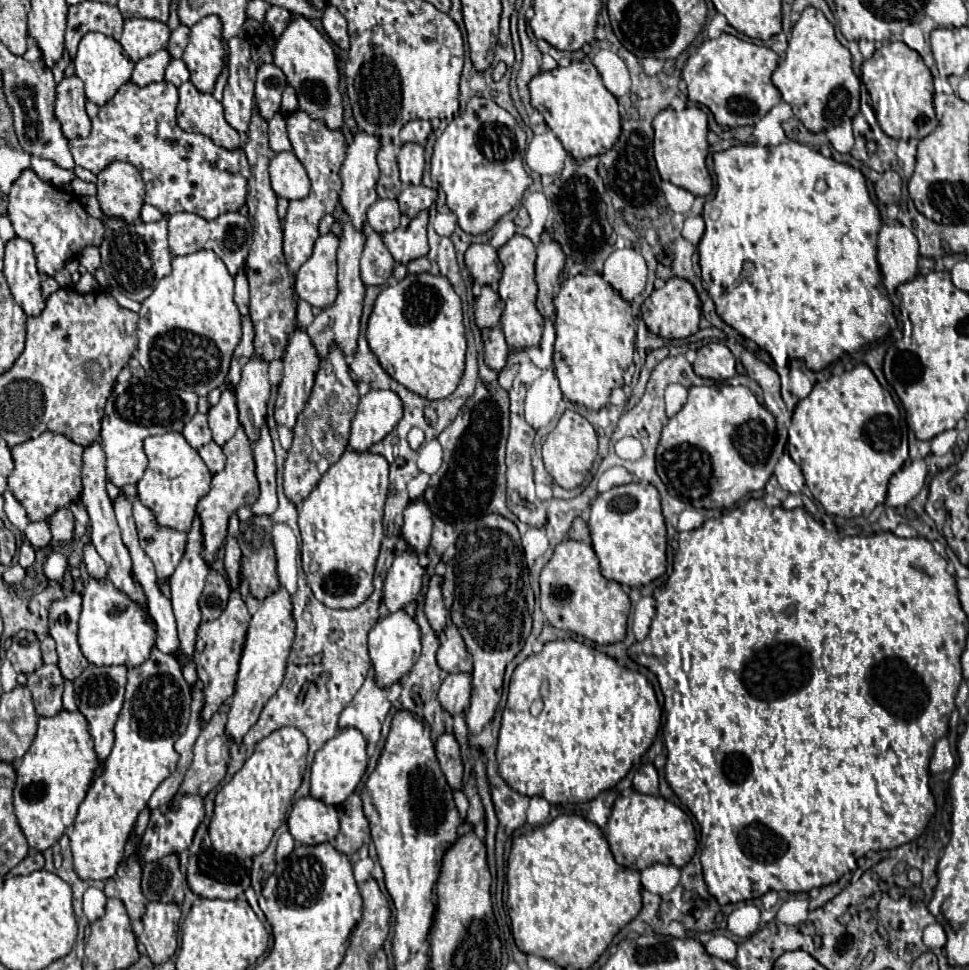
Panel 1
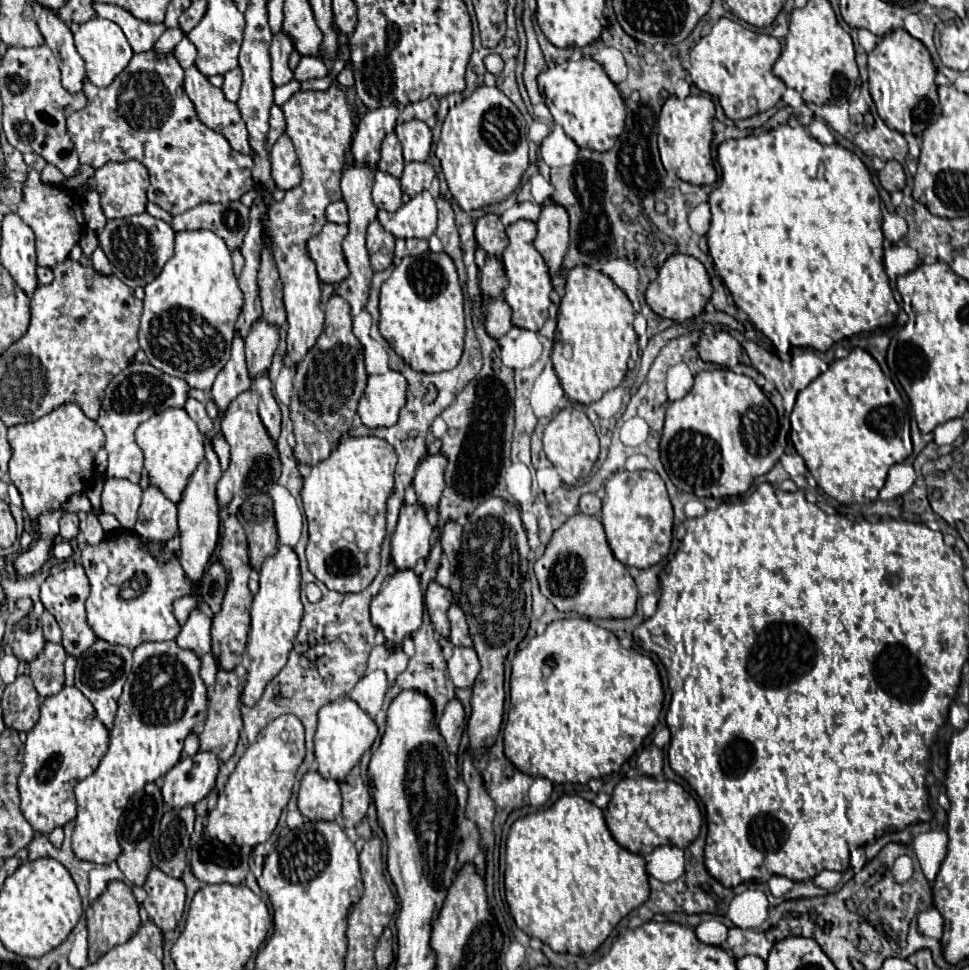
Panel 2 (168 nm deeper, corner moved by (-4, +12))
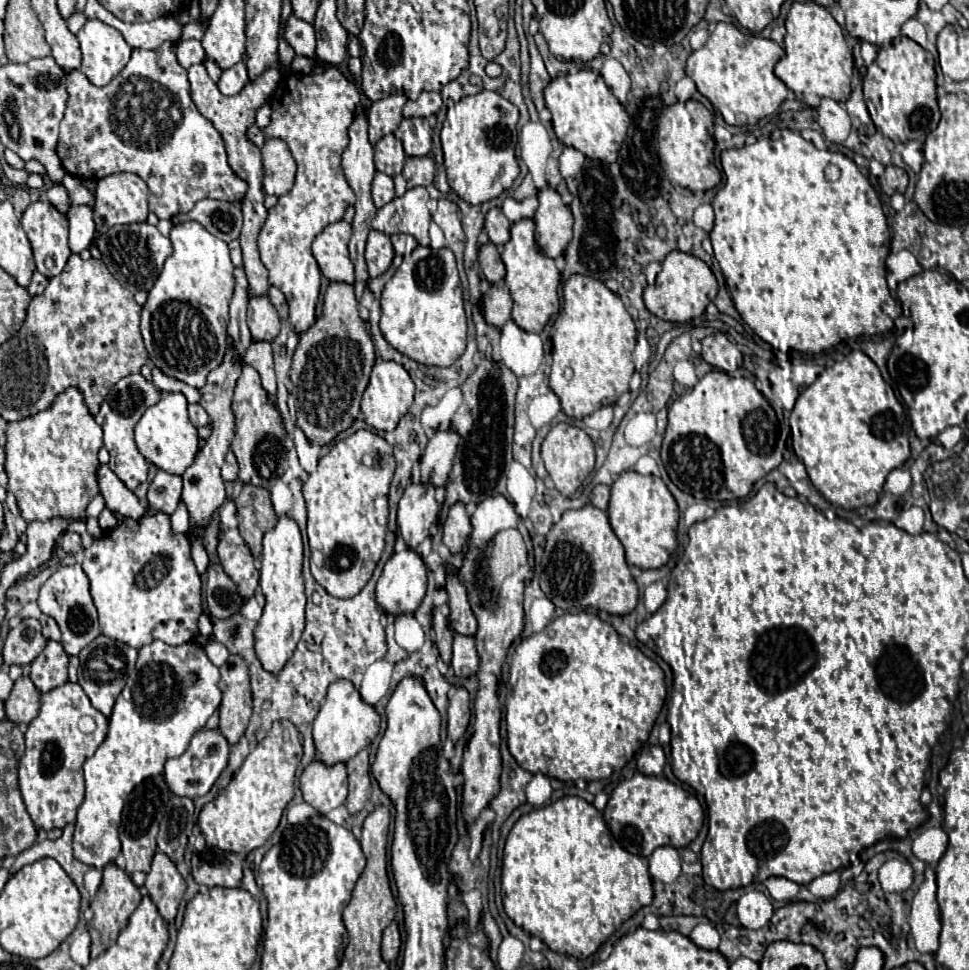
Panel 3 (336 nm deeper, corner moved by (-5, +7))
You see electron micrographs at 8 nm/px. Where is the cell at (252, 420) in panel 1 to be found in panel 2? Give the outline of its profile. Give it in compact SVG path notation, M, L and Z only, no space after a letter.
M264 318L256 320L246 336L246 362L250 376L262 374L272 364L272 354L278 346L278 330Z

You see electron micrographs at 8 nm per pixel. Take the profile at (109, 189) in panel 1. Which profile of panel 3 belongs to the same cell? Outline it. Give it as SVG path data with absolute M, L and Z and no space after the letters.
M117 173L97 181L95 229L103 235L117 223L147 221L147 183L135 173Z

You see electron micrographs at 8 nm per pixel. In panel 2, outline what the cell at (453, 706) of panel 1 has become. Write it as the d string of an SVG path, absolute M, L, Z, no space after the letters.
M454 646L454 654L448 660L448 674L454 686L458 688L472 686L478 672L480 672L480 660L476 656L476 650L466 646Z

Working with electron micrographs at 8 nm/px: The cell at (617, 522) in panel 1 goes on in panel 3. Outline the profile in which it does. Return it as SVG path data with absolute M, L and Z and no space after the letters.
M625 471L611 485L611 501L607 517L617 539L625 547L625 557L629 567L639 567L639 569L663 567L677 547L675 531L679 521L679 509L673 495L661 481L661 477L653 475L645 477L635 471Z

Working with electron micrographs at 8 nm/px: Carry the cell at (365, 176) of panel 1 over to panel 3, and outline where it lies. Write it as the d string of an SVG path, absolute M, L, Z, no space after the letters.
M389 95L387 99L379 99L371 105L369 113L367 113L367 121L369 121L369 139L371 139L371 145L375 145L383 135L389 135L393 133L403 115L401 115L401 109L405 105L407 97L405 95Z

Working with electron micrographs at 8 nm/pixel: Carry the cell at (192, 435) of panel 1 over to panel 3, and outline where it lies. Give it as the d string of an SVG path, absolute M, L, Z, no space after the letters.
M189 405L189 419L197 429L209 423L209 417L201 405Z

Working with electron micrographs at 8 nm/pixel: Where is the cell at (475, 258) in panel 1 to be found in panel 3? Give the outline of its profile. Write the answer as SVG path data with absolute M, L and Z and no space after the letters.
M491 209L485 215L485 231L489 235L489 241L495 243L497 247L505 245L509 237L509 229L511 229L511 221L501 213L501 209Z

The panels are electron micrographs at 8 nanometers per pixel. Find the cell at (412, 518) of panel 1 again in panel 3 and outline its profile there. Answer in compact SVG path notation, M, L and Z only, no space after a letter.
M451 429L437 431L435 437L429 439L421 457L421 483L431 483L433 487L443 487L447 483L457 443L459 435Z

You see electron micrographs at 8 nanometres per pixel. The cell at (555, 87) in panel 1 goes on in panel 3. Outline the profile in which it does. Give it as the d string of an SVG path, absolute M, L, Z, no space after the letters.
M591 69L569 73L567 77L553 79L545 87L545 103L553 115L553 129L563 145L581 151L589 159L615 161L619 147L627 135L629 115L624 107L611 95L603 77Z

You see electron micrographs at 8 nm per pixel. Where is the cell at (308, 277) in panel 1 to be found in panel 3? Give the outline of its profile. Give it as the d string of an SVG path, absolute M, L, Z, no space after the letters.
M337 221L327 225L313 241L313 255L319 263L321 273L335 283L353 283L353 263L347 253L347 243L351 237L351 225Z

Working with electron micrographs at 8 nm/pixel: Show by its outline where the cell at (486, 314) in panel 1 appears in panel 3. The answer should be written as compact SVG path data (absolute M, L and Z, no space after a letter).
M485 243L479 249L479 263L481 263L481 273L491 285L499 285L505 275L505 267L499 255L499 249L493 243Z

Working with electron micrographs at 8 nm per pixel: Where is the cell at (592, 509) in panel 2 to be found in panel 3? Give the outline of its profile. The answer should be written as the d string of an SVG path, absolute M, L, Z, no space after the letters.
M595 485L595 489L591 491L591 505L599 507L601 511L607 511L607 503L609 503L609 487Z

